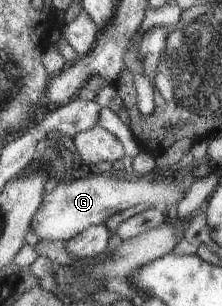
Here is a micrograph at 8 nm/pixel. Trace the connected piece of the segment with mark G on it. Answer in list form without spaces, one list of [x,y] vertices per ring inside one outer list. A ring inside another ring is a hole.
[[[98,171],[89,174],[88,177],[74,179],[72,182],[62,180],[53,191],[45,192],[44,202],[40,210],[37,210],[32,228],[40,240],[69,241],[90,227],[106,225],[114,214],[136,204],[149,203],[156,206],[164,203],[167,208],[170,208],[184,196],[181,185],[179,177],[173,180],[170,178],[150,180],[150,182],[144,178],[121,180],[113,175],[98,174]]]

